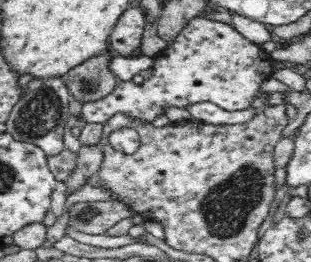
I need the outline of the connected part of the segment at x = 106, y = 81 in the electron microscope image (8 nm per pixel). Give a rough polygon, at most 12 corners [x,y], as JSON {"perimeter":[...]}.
{"perimeter":[[111,50],[65,73],[72,98],[95,101],[117,86]]}

